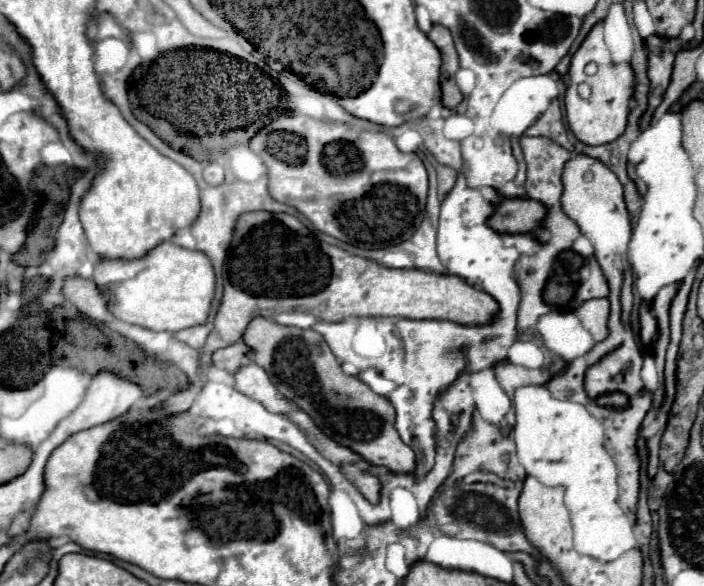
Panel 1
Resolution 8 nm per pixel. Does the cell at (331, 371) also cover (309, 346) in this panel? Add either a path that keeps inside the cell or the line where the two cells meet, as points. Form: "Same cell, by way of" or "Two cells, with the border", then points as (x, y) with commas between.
Same cell, by way of (317, 360)

